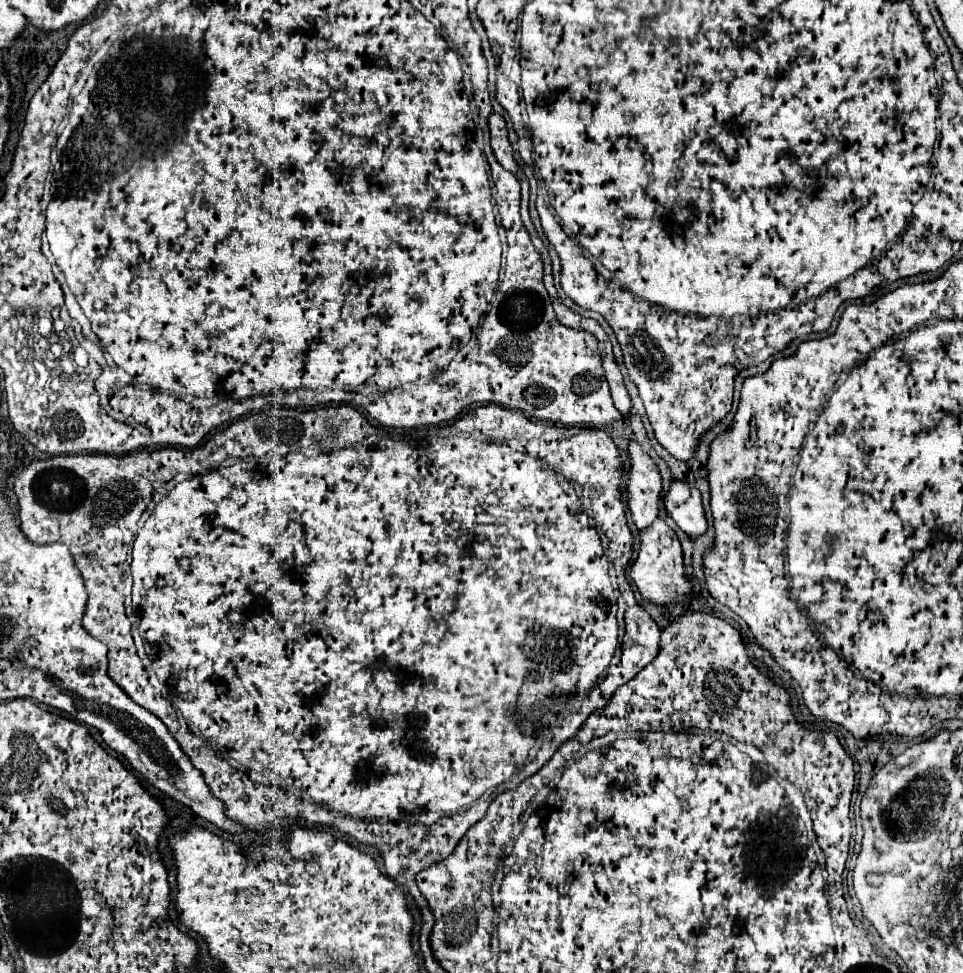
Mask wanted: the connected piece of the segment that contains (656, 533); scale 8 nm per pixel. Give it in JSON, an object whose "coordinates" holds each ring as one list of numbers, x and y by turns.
{"coordinates":[[655,520,651,526,647,526,645,530,639,532,639,538,641,538,639,556,633,562,629,576,633,578,643,600,659,604,659,606,671,604,671,602,681,602,691,592,691,584,685,576,681,544,679,544,675,530,669,528,663,520]]}

